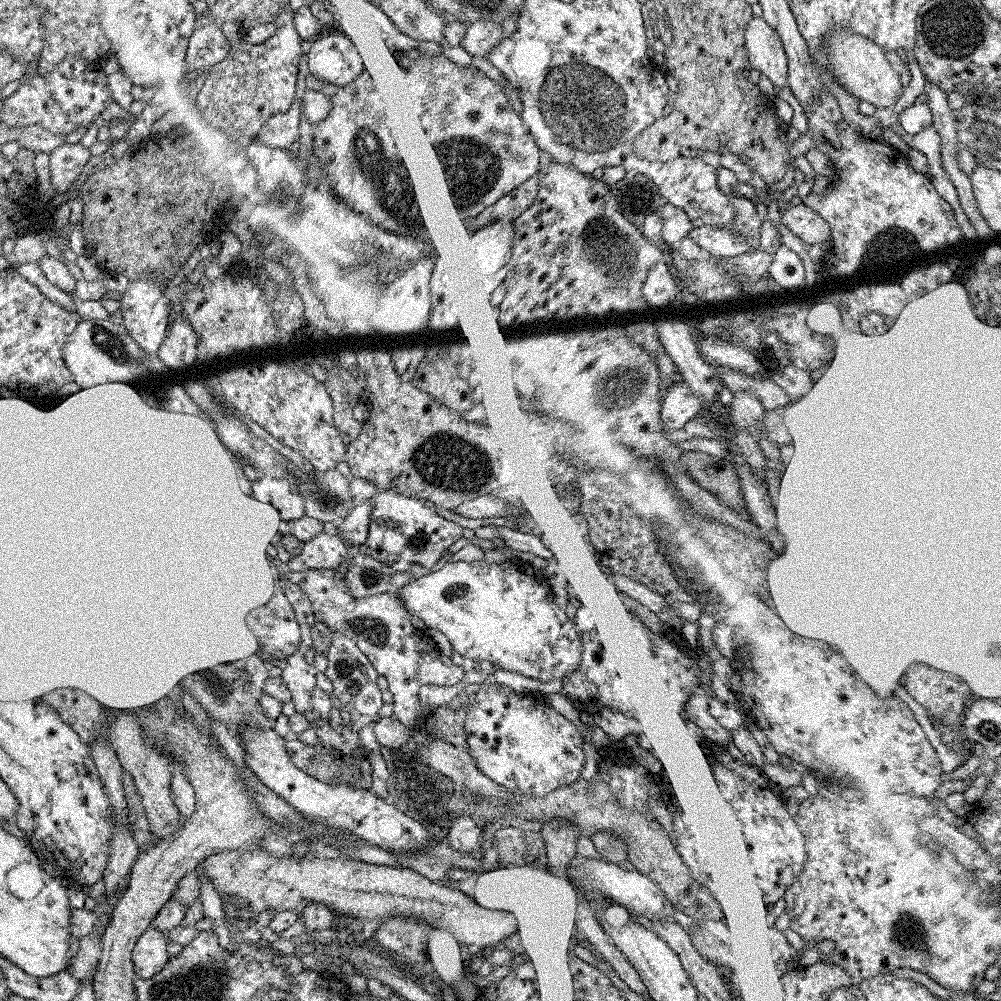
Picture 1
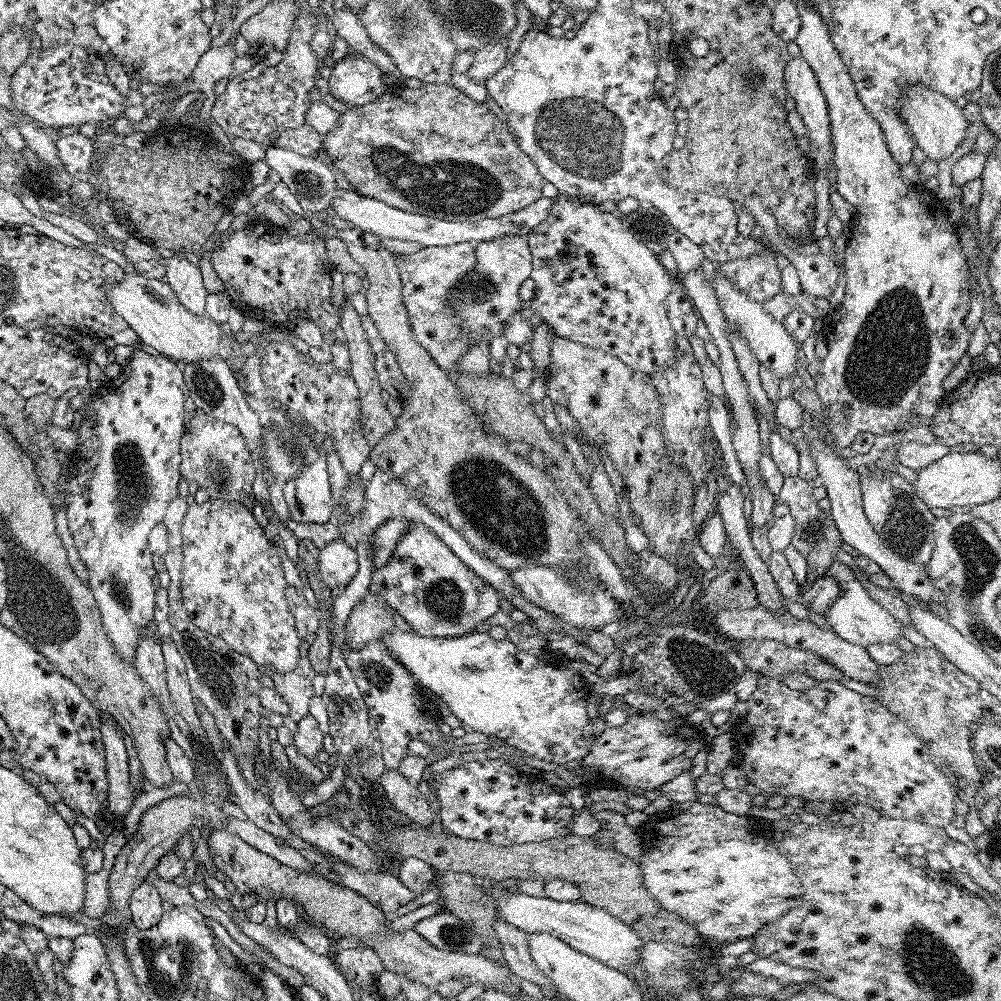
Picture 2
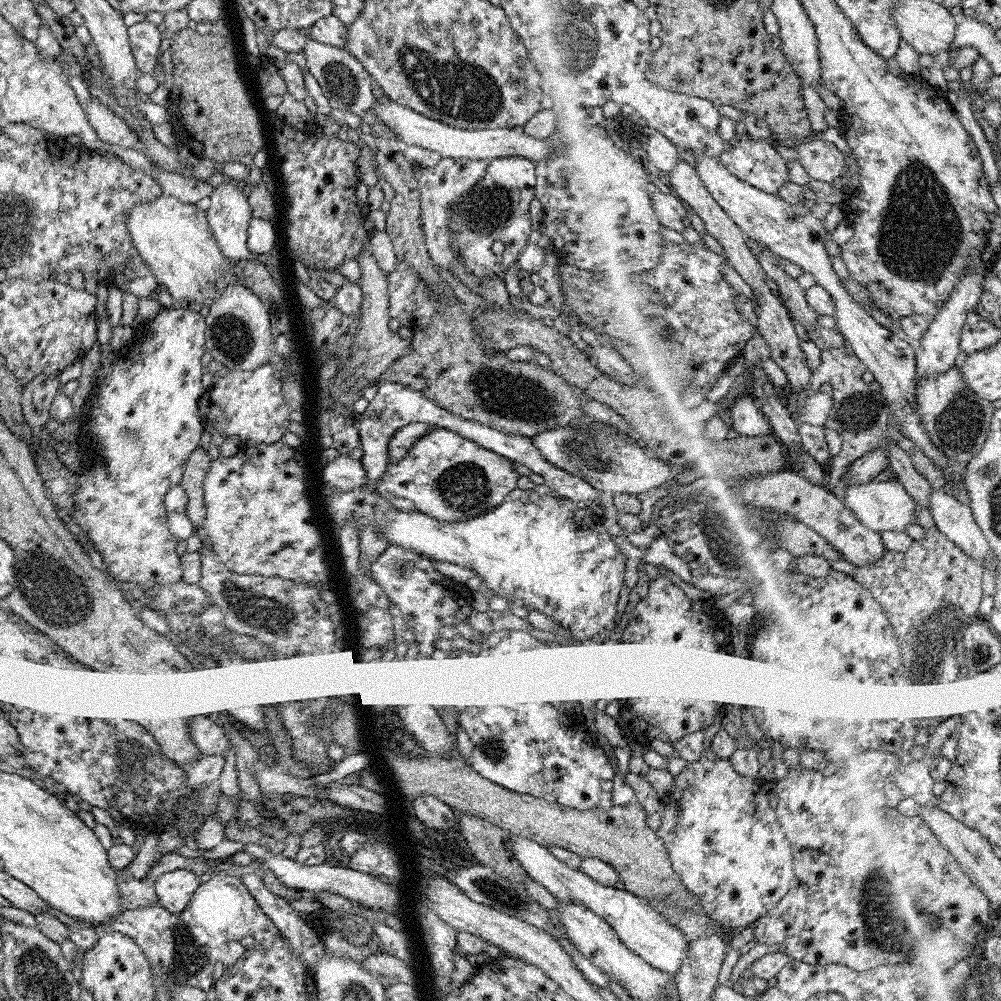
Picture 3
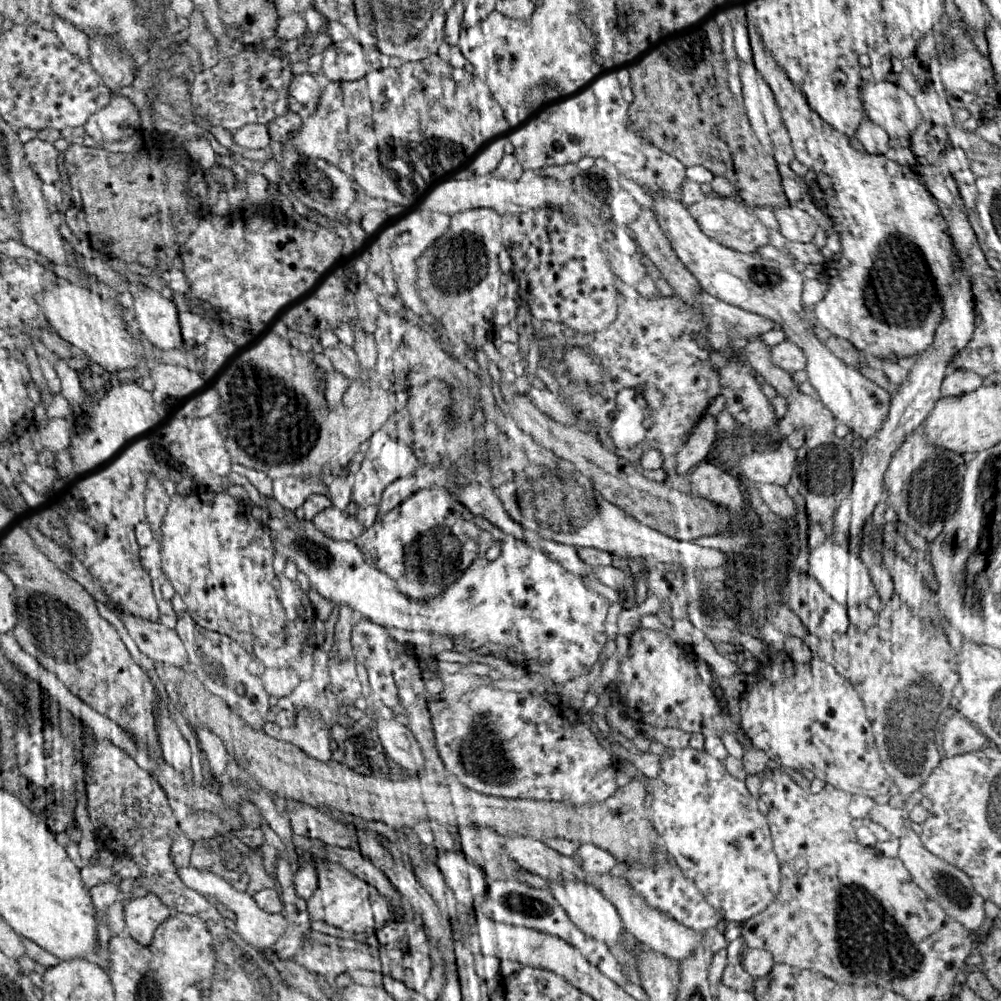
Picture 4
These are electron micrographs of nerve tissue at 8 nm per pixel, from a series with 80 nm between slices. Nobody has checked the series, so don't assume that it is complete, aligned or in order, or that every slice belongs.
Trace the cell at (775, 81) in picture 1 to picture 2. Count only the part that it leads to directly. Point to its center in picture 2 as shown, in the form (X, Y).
(802, 86)

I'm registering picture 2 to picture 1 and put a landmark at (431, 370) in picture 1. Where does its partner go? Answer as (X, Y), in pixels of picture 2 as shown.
(478, 372)

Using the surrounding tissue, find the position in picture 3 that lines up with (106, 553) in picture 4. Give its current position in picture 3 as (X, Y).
(123, 519)

